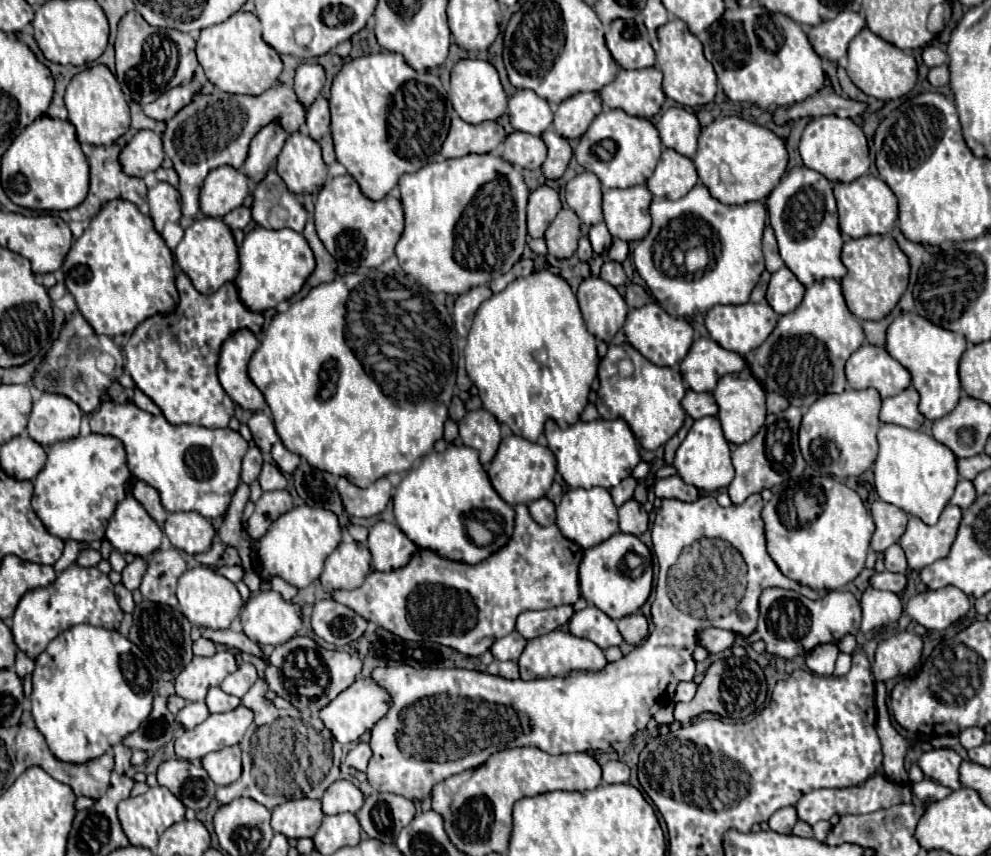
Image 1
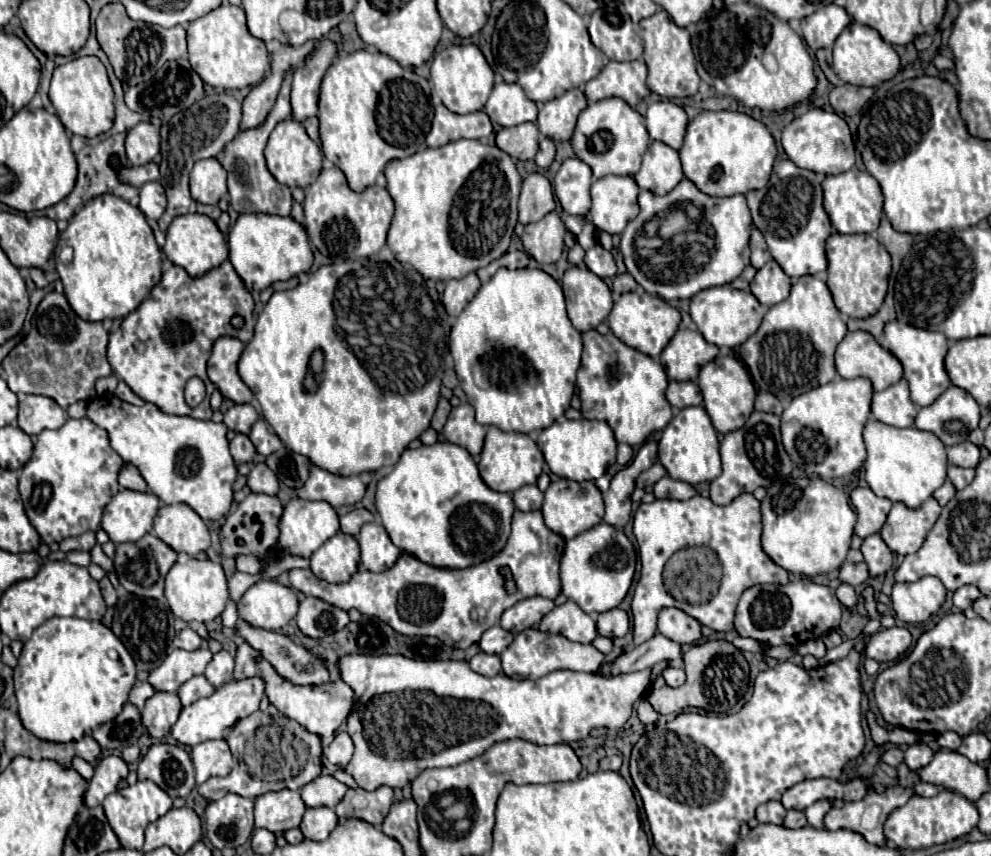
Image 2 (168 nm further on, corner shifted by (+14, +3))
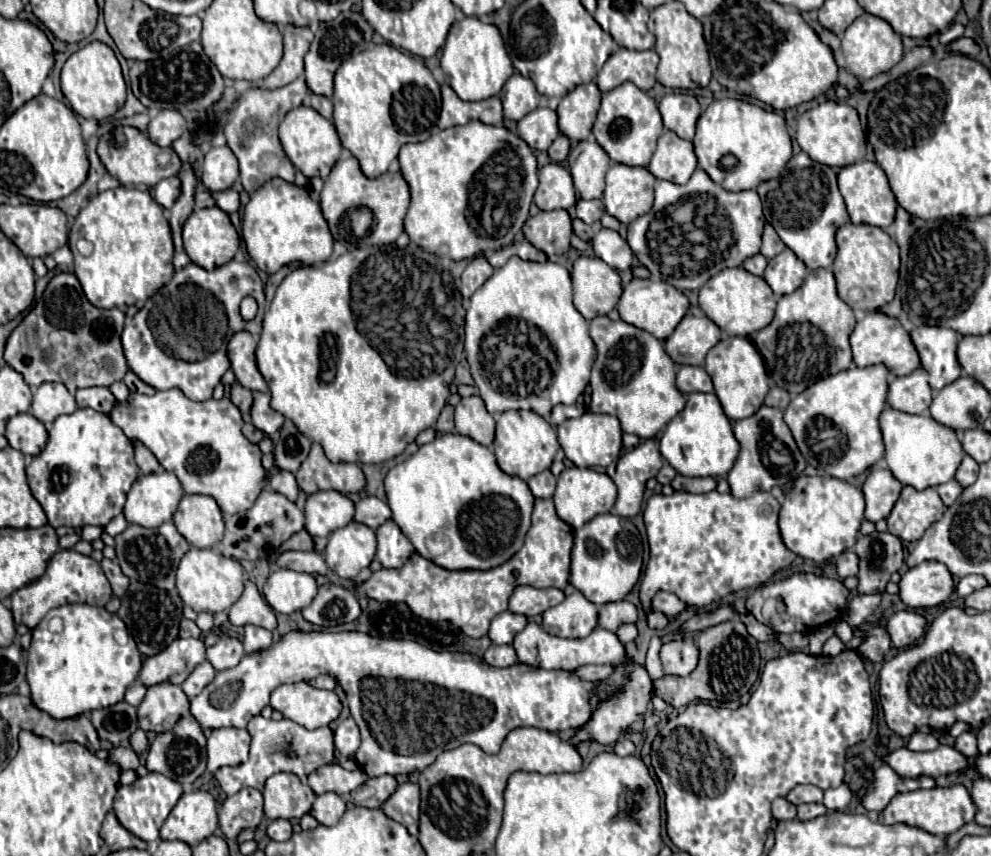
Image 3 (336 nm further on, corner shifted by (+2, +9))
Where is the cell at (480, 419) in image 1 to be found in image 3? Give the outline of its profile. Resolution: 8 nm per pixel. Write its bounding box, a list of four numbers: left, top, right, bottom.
[455,396,495,446]

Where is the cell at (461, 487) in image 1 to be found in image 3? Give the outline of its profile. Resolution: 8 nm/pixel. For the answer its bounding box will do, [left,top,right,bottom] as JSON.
[385,432,535,570]

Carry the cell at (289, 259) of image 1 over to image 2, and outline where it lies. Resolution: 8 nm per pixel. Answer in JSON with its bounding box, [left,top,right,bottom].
[227,214,313,292]

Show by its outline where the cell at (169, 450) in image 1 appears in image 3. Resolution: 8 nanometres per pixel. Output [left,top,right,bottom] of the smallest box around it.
[109,388,269,516]

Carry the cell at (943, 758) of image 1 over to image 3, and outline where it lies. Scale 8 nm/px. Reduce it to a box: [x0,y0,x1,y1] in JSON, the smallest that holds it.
[907,732,939,752]

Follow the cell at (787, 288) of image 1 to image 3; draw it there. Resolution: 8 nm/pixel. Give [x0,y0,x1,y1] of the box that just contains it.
[763,248,807,296]

